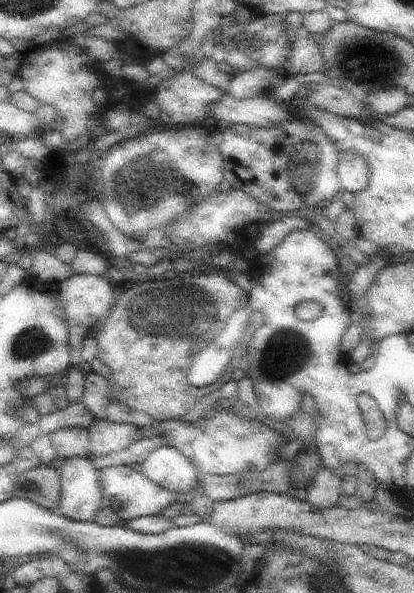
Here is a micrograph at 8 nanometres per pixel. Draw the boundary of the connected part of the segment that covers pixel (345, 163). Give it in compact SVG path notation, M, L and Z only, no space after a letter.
M347 152L340 157L337 173L344 189L355 193L369 185L371 168L363 154Z

